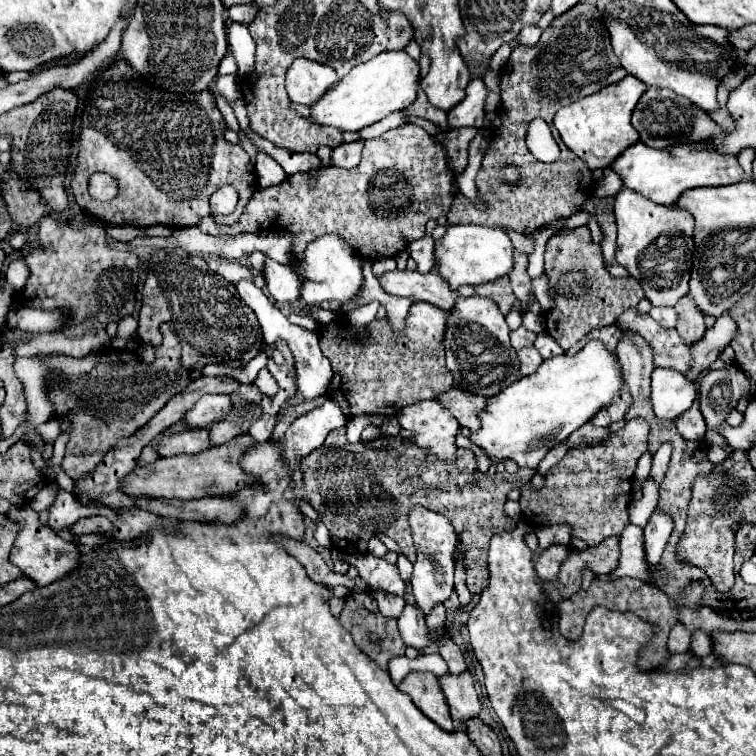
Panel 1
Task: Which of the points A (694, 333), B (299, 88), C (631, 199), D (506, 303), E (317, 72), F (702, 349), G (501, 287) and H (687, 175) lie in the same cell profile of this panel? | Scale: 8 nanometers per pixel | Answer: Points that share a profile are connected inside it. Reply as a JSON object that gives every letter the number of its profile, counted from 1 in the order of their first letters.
{"A":1,"B":2,"C":3,"D":4,"E":2,"F":5,"G":4,"H":6}

